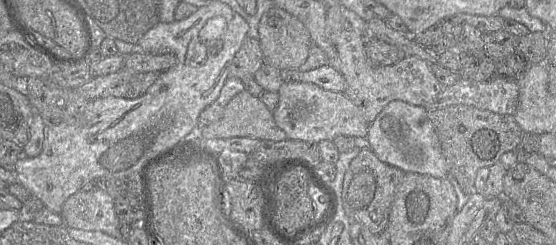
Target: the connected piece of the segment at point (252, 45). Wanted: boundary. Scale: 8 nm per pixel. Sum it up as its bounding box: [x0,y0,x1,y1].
[230,36,263,79]

